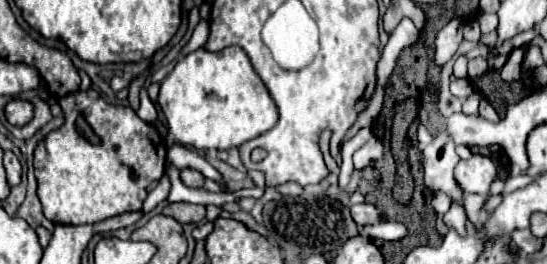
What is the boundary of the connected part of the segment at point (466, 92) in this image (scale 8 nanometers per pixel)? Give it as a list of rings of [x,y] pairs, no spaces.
[[[461,78],[461,80],[451,82],[451,92],[453,92],[455,96],[459,96],[461,100],[465,100],[467,96],[471,96],[471,94],[473,94],[473,86],[471,86],[471,82],[469,82],[469,80]]]

